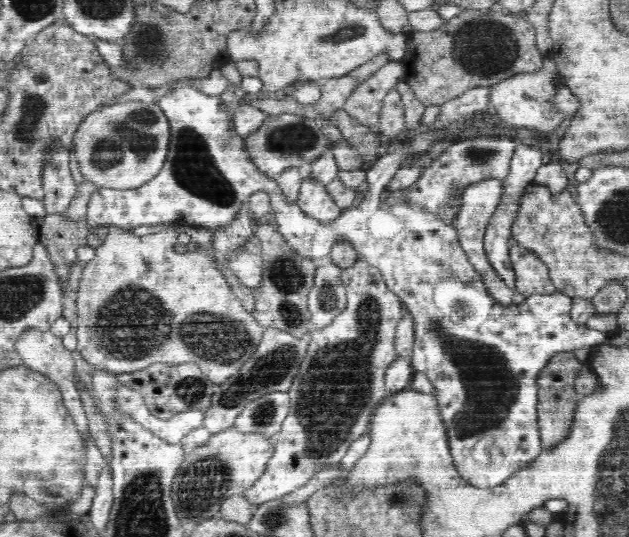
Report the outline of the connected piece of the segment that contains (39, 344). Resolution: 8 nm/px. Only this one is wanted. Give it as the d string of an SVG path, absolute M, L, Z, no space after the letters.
M32 330L24 334L24 336L17 341L16 346L18 354L20 354L21 358L25 360L26 367L49 376L55 383L57 383L58 389L61 390L64 404L69 410L70 417L72 417L74 425L83 440L85 451L85 446L88 445L89 442L90 428L86 409L84 403L81 401L81 394L78 393L77 387L74 386L75 361L72 356L73 352L69 352L64 348L62 337L54 336L49 331L41 333Z

